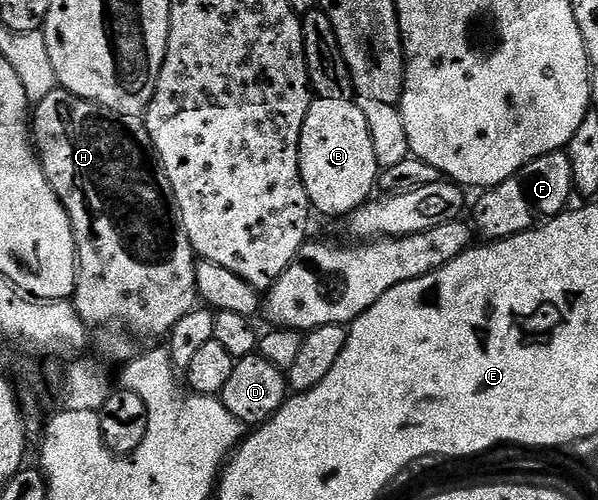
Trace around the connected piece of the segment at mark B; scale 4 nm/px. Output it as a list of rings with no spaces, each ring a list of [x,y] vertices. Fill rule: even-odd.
[[[322,94],[317,98],[311,99],[310,109],[304,118],[304,130],[300,134],[300,150],[298,151],[298,161],[300,162],[300,174],[304,182],[304,190],[308,190],[308,198],[310,199],[311,209],[315,213],[318,212],[322,216],[343,216],[349,217],[363,204],[367,203],[375,195],[376,185],[378,182],[379,166],[376,162],[376,150],[372,150],[372,134],[368,130],[368,118],[364,118],[364,110],[360,110],[360,106],[353,100],[346,100],[345,95],[342,94]]]

